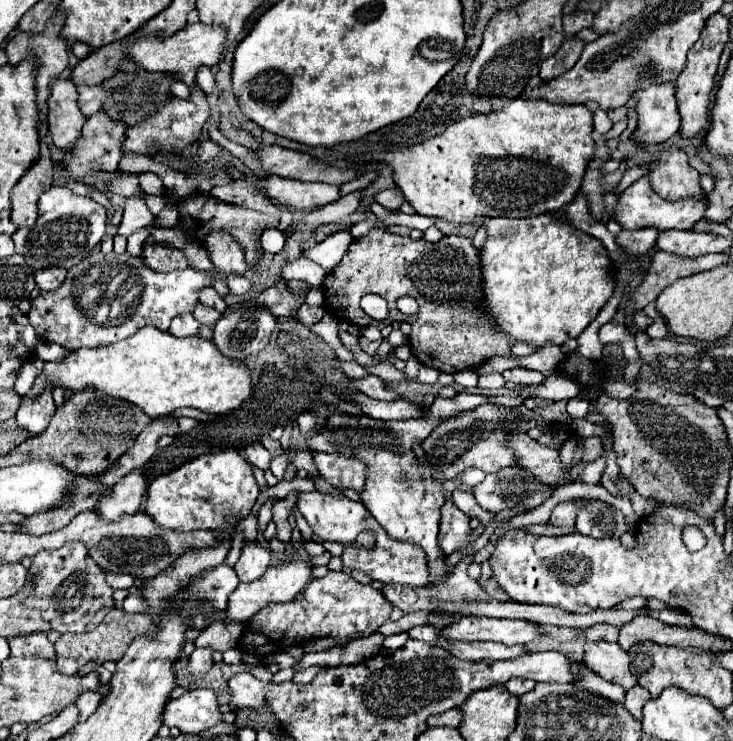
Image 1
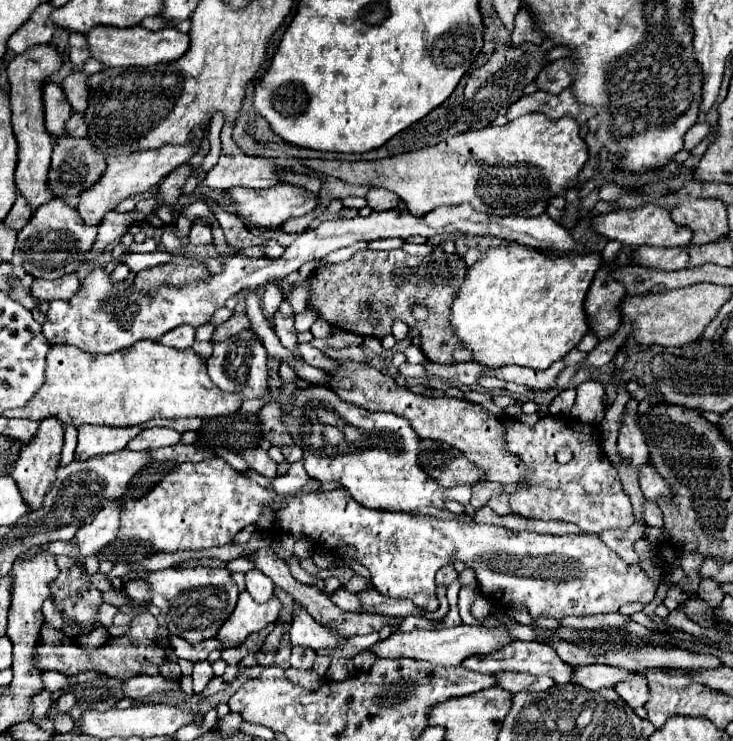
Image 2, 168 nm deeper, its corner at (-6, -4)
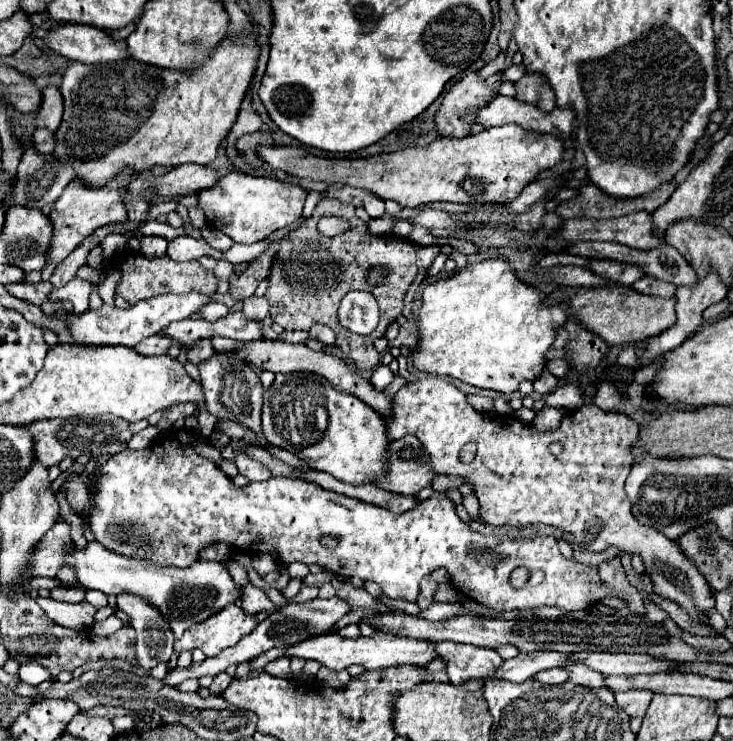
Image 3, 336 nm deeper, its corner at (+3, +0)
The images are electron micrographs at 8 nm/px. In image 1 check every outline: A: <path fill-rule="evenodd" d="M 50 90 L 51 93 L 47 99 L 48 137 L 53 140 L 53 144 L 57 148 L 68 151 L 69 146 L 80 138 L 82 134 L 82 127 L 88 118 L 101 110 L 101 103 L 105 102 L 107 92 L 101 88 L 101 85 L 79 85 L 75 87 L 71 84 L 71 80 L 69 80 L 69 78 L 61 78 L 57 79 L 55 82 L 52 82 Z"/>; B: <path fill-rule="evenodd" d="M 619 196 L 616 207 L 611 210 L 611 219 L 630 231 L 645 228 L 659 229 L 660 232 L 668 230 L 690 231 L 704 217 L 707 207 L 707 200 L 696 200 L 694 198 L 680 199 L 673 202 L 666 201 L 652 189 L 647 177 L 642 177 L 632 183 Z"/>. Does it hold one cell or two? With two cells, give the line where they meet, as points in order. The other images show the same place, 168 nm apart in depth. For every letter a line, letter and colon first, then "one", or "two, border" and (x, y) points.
A: two, border (77, 87), (76, 104), (79, 111), (87, 119)
B: one

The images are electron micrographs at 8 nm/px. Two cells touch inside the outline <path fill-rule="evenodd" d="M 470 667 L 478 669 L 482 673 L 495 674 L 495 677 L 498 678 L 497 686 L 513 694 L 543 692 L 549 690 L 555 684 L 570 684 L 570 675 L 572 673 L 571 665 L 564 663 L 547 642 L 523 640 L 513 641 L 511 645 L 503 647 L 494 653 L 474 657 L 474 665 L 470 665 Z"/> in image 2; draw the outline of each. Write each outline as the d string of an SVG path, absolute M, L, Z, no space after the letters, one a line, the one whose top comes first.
M523 640L513 641L511 645L503 647L494 653L474 657L474 665L470 665L470 667L474 667L474 669L487 674L518 672L537 676L544 675L551 677L555 681L555 684L570 684L570 675L572 673L571 665L564 663L547 642L541 643Z
M501 672L495 674L497 686L509 693L543 692L555 686L555 681L549 676L530 675L528 673Z

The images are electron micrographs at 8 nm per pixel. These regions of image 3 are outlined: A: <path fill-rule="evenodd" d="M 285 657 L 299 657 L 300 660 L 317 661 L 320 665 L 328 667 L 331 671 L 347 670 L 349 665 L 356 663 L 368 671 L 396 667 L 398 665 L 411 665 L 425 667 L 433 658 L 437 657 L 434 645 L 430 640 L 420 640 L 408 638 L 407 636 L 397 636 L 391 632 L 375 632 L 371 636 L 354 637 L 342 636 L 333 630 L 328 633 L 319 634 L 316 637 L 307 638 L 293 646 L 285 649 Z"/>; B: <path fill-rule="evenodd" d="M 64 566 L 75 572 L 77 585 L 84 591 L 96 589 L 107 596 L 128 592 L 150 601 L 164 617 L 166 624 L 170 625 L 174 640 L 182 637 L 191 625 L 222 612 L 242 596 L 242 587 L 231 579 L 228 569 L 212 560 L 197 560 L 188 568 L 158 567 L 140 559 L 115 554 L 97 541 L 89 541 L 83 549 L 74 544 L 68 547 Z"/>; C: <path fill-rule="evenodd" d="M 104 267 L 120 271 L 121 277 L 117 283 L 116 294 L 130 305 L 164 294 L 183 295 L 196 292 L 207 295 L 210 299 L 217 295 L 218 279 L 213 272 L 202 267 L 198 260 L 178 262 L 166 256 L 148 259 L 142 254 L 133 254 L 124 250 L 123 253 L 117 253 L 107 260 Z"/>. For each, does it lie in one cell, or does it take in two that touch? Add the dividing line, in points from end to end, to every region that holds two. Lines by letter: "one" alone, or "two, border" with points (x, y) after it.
A: one
B: one
C: one

